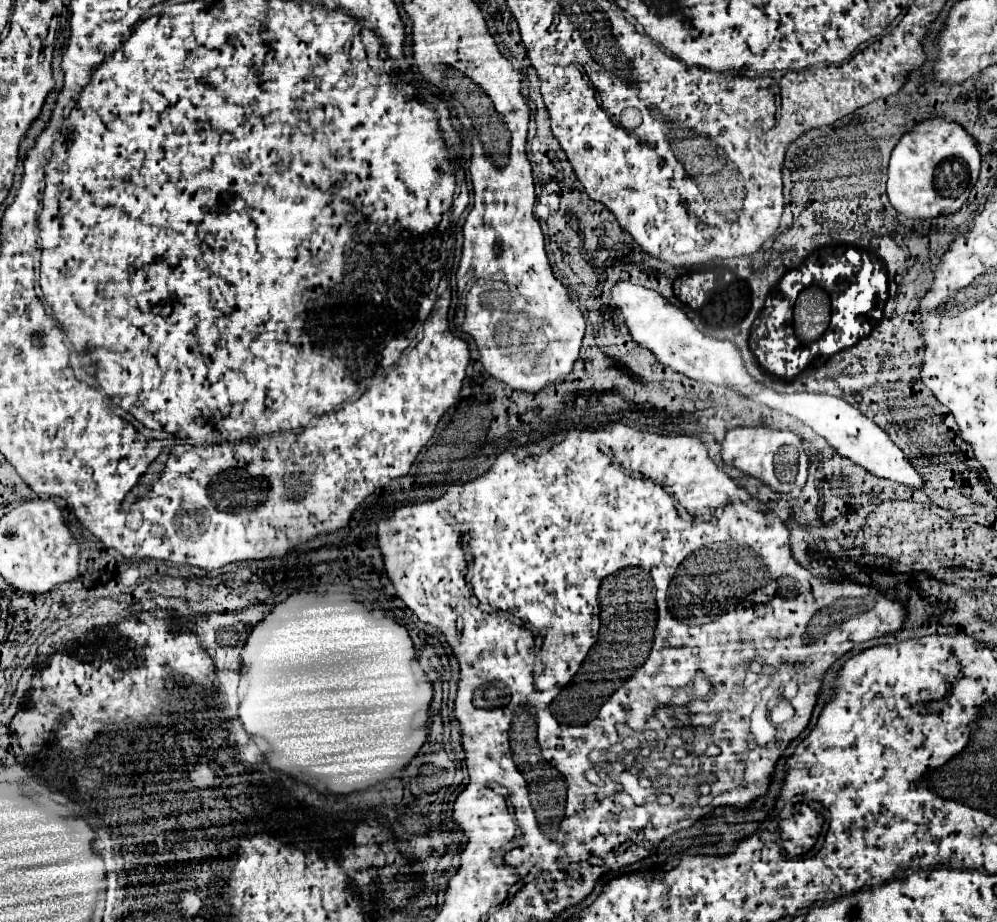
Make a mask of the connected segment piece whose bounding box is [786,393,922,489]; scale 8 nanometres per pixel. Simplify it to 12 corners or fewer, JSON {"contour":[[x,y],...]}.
{"contour":[[786,395],[786,413],[872,475],[922,487],[874,421],[844,399]]}

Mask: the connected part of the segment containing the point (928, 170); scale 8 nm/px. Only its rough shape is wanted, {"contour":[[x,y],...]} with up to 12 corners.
{"contour":[[928,119],[892,151],[910,219],[956,213],[980,171],[962,125]]}

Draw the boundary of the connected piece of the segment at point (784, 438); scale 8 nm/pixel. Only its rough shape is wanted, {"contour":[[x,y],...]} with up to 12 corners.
{"contour":[[734,427],[726,465],[776,493],[804,487],[808,455],[792,431]]}

